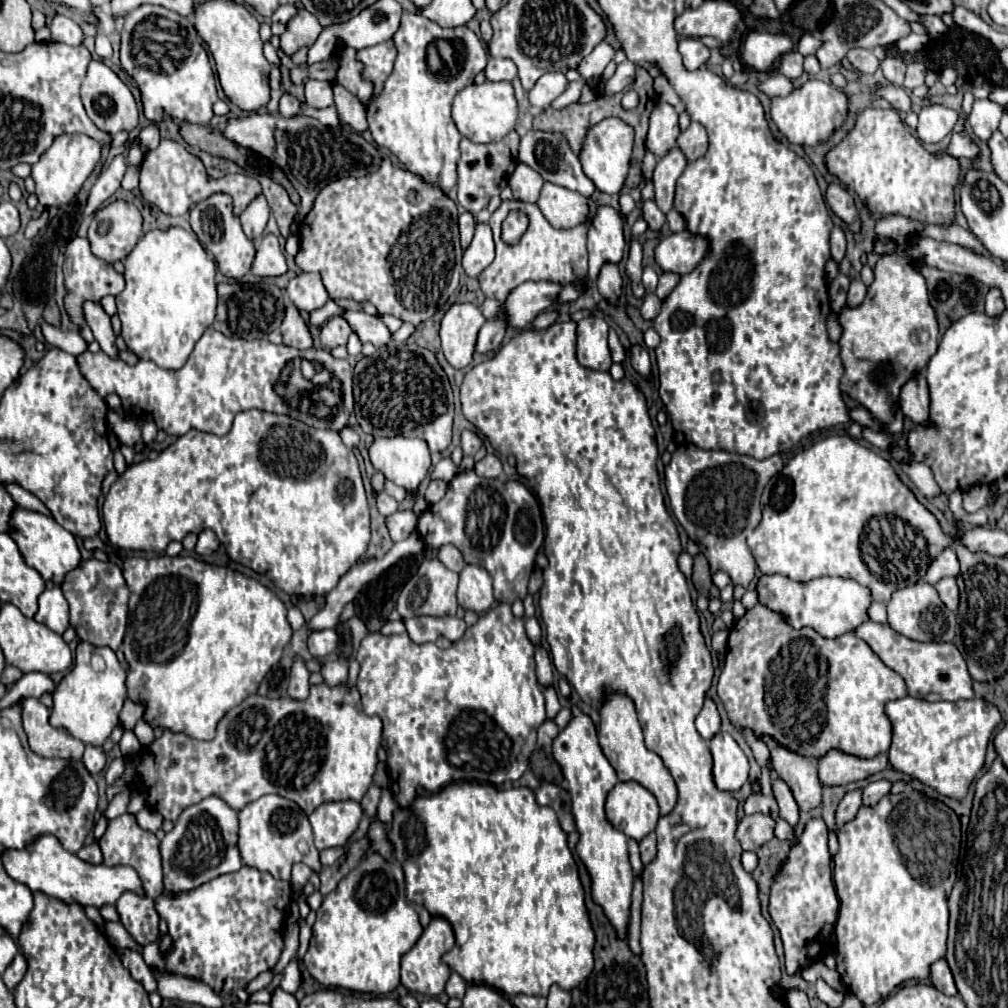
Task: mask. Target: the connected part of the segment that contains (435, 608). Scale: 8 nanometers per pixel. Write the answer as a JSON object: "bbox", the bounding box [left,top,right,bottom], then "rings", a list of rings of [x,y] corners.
{"bbox":[398,559,458,617],"rings":[[[438,559],[422,561],[416,575],[402,587],[398,597],[398,613],[406,617],[414,615],[432,615],[432,617],[444,617],[444,615],[456,615],[456,585],[458,585],[458,573],[446,569],[444,563]]]}

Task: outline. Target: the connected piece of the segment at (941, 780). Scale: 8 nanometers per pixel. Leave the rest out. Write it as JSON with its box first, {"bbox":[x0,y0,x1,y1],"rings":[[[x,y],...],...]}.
{"bbox":[886,697,1000,801],"rings":[[[904,697],[886,705],[886,715],[892,721],[894,737],[890,747],[890,765],[924,785],[936,789],[940,795],[962,801],[974,781],[976,773],[984,765],[986,747],[1000,725],[1000,711],[978,697],[962,701],[924,701]]]}

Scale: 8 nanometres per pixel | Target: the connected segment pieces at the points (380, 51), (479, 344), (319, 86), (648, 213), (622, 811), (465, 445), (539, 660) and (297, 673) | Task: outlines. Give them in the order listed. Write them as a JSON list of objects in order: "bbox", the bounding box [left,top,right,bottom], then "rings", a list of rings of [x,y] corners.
[{"bbox":[358,39,396,95],"rings":[[[388,39],[374,47],[366,47],[358,51],[358,59],[364,63],[364,79],[374,83],[376,87],[374,95],[378,95],[382,91],[386,77],[392,73],[392,67],[394,67],[394,59],[396,59],[394,41]]]},{"bbox":[476,317,506,353],"rings":[[[492,317],[488,319],[480,333],[478,333],[478,341],[476,341],[476,351],[478,353],[488,353],[488,351],[496,351],[504,339],[504,331],[506,331],[506,319],[504,317]]]},{"bbox":[306,79,332,109],"rings":[[[308,79],[306,81],[306,103],[316,109],[330,107],[332,101],[332,85],[328,81],[316,81]]]},{"bbox":[642,201,666,231],"rings":[[[644,201],[642,213],[644,213],[642,217],[644,217],[646,223],[648,223],[648,229],[652,229],[652,231],[660,231],[662,225],[666,223],[666,215],[656,207],[654,201]]]},{"bbox":[606,781,660,841],"rings":[[[620,781],[606,799],[608,821],[626,837],[640,841],[654,831],[660,811],[656,797],[636,781]]]},{"bbox":[462,429,482,455],"rings":[[[464,429],[462,431],[462,449],[464,449],[464,455],[474,455],[482,445],[482,439],[470,431],[470,429]]]},{"bbox":[536,647,552,685],"rings":[[[538,647],[536,649],[536,675],[538,675],[538,683],[540,685],[552,685],[552,663],[548,659],[546,649]]]},{"bbox":[288,657,310,699],"rings":[[[294,657],[292,671],[290,671],[290,687],[288,687],[288,695],[292,699],[306,699],[308,697],[308,687],[310,687],[308,677],[310,677],[310,671],[306,669],[304,659]]]}]

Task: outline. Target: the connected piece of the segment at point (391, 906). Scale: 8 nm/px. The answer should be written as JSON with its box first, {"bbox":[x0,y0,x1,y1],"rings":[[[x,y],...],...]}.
{"bbox":[304,851,422,995],"rings":[[[372,851],[324,897],[312,927],[304,965],[326,987],[386,995],[400,983],[400,959],[414,947],[420,935],[422,925],[418,913],[406,901],[400,863]]]}

